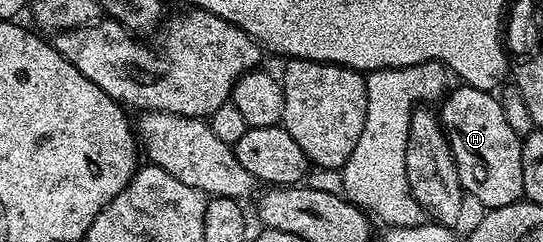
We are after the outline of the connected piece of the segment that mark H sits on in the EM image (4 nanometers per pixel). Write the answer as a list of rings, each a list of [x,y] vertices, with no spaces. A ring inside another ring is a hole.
[[[458,86],[453,92],[454,89],[441,101],[440,119],[450,138],[465,195],[475,196],[486,210],[519,203],[523,199],[524,174],[520,170],[523,137],[508,126],[501,99],[494,92],[469,86]]]

